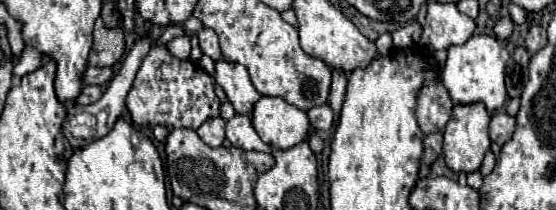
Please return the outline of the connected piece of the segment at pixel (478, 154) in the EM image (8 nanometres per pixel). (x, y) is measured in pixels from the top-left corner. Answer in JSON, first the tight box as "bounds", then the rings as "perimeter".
{"bounds":[443,104,489,174],"perimeter":[[[457,104],[453,108],[453,114],[451,114],[451,120],[447,122],[445,126],[445,140],[443,140],[443,156],[445,156],[445,164],[449,170],[453,170],[455,174],[459,172],[465,172],[465,174],[471,174],[471,172],[477,172],[483,164],[483,158],[485,158],[485,152],[489,150],[489,112],[485,110],[483,104],[471,104],[471,106],[463,106],[463,104]]]}

